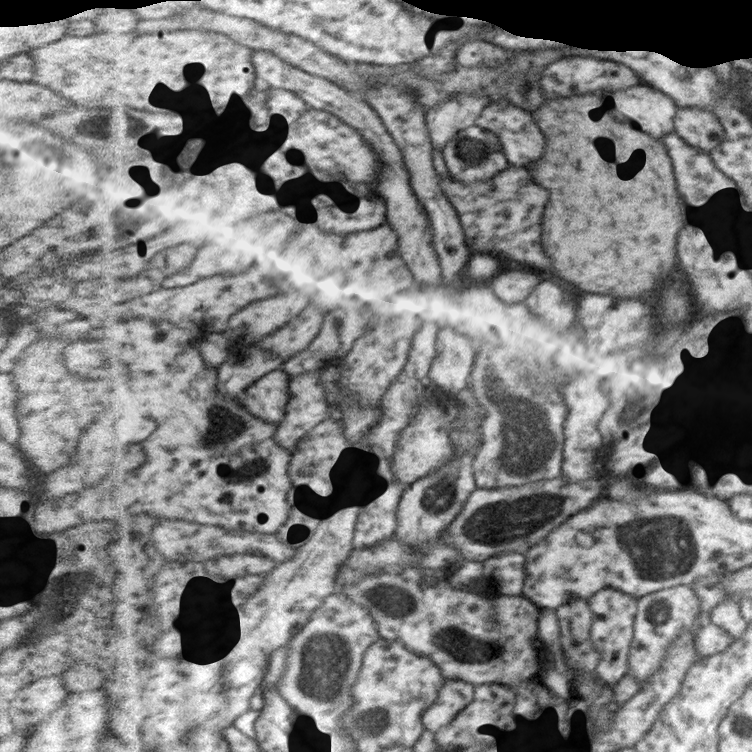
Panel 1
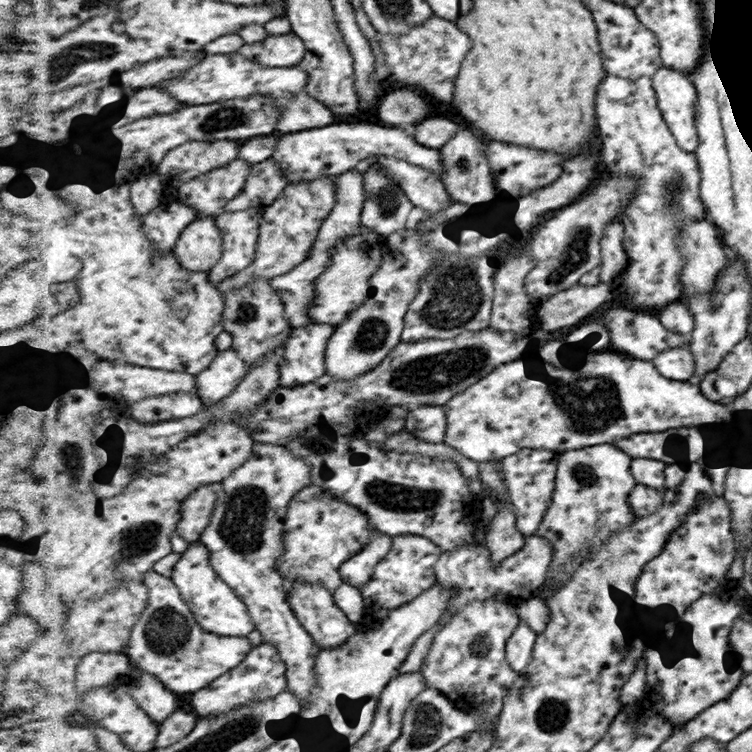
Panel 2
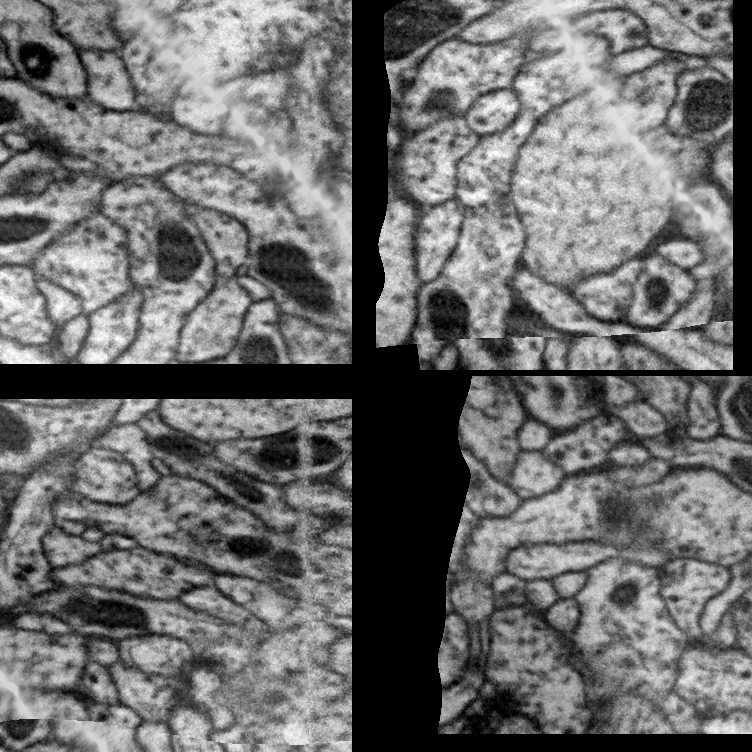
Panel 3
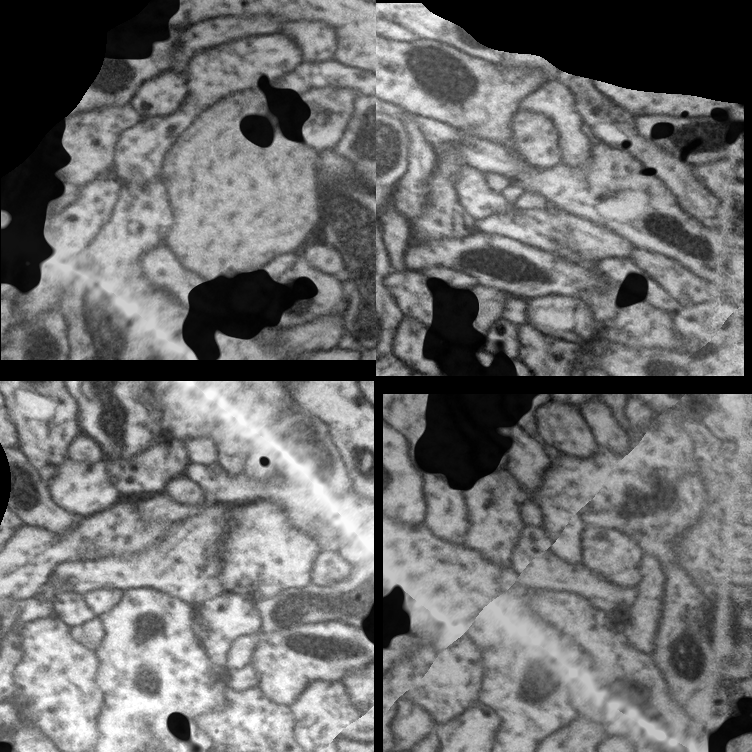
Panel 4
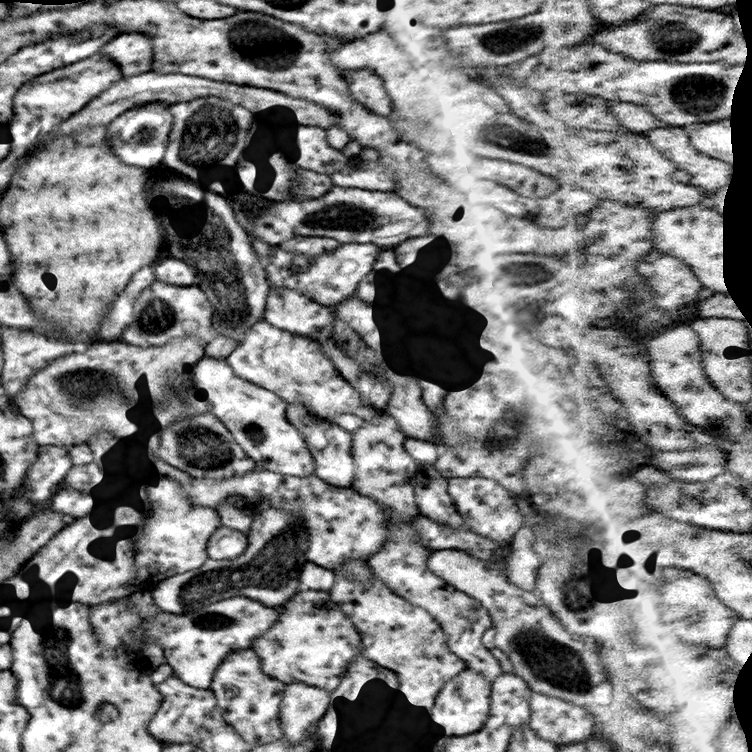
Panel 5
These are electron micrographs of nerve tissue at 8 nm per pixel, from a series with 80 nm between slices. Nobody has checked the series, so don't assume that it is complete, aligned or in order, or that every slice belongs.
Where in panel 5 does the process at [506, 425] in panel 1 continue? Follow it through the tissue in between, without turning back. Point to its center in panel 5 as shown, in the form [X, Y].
[200, 445]

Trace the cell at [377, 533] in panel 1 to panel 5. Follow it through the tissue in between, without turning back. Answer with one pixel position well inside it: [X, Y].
[331, 446]

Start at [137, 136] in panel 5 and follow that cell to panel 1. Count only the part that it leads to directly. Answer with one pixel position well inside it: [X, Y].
[518, 137]

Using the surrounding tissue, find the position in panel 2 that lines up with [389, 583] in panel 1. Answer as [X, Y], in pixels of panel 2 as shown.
[312, 430]

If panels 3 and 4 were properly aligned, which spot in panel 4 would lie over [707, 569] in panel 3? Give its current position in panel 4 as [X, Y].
[242, 605]

